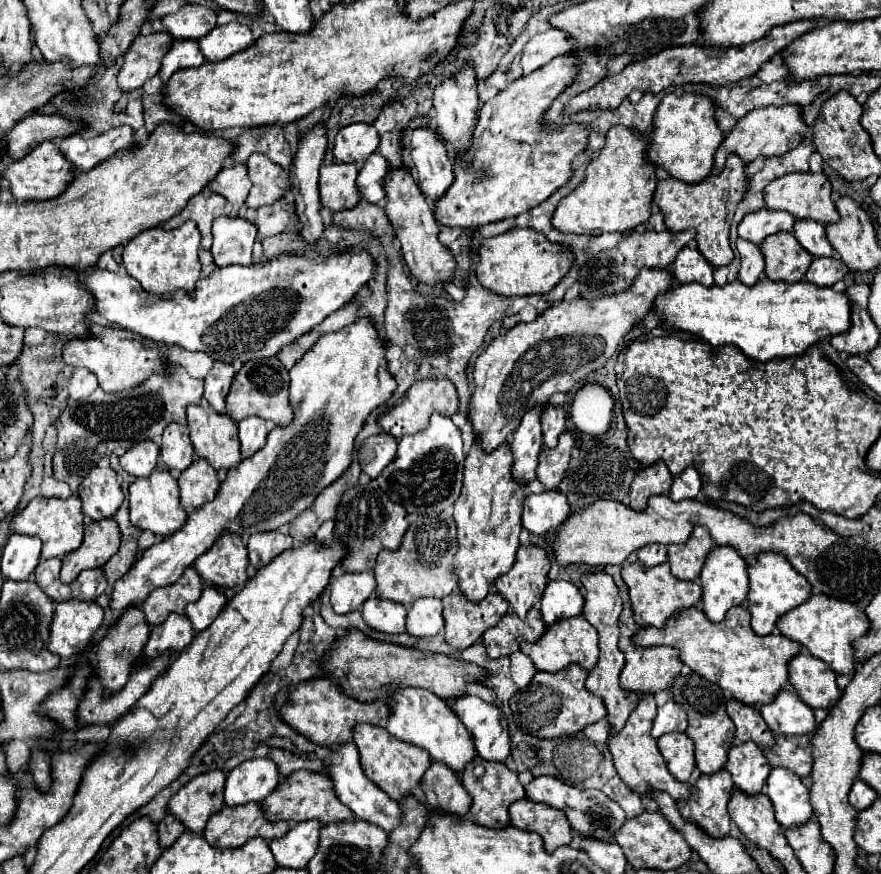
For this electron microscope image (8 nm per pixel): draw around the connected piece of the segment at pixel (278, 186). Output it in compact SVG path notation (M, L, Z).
M251 155L247 161L249 167L249 179L253 183L245 207L263 207L263 205L273 205L275 201L279 201L281 197L285 197L285 193L291 189L289 183L289 173L275 165L269 157L259 155Z

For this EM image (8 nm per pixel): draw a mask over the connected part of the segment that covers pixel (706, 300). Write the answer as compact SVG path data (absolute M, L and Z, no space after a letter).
M767 277L759 279L753 287L747 287L741 281L727 283L725 287L677 283L667 293L659 295L655 303L655 311L665 313L665 323L669 325L669 329L681 329L681 331L699 335L713 347L737 345L747 357L755 361L767 361L767 359L791 357L791 355L799 357L821 339L831 339L835 335L849 331L851 327L851 299L845 293L835 291L831 287L813 285L809 281L799 281L789 285L785 281L771 281Z

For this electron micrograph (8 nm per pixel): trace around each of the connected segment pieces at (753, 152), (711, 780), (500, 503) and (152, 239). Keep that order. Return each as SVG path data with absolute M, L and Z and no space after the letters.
M781 105L781 107L763 107L747 113L743 119L737 121L735 129L723 139L715 153L715 169L723 169L725 159L729 153L739 155L745 163L753 161L755 157L773 157L773 155L783 155L789 149L795 149L803 137L805 137L807 125L803 121L803 113L799 105Z
M721 769L719 773L713 773L713 775L699 775L699 779L691 785L691 797L681 801L679 809L687 821L691 819L711 837L725 837L731 829L731 819L729 819L729 809L727 809L731 795L733 795L731 773L727 769Z
M479 439L473 441L465 465L463 465L463 489L459 499L455 501L455 525L457 525L457 537L459 537L459 551L455 555L455 573L459 577L459 589L469 601L481 601L489 593L489 585L503 573L507 573L515 563L515 553L519 549L519 533L521 533L521 513L523 513L523 501L525 501L525 483L515 481L511 475L513 469L513 453L509 443L499 445L495 453L485 453L479 445Z
M187 221L177 229L163 229L163 227L151 227L135 235L131 241L123 247L123 265L129 271L131 277L135 277L145 291L155 295L169 295L177 289L185 289L193 293L193 285L199 279L201 263L199 263L199 229L195 221Z

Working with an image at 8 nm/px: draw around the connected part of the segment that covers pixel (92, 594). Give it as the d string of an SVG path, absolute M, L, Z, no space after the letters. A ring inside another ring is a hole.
M89 569L83 571L71 585L71 599L81 599L81 601L95 601L99 595L105 593L107 589L107 577L103 569Z

